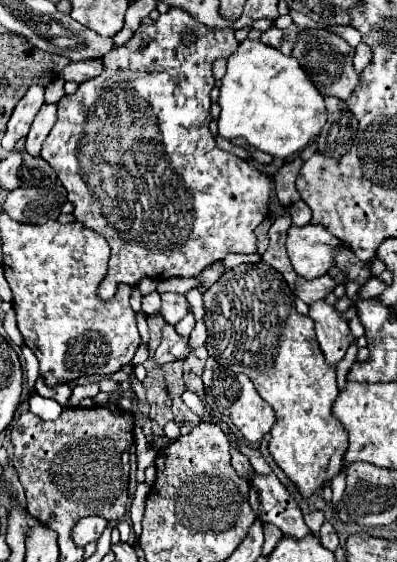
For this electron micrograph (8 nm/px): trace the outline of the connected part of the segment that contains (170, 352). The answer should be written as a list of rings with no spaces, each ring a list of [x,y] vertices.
[[[165,323],[162,328],[162,346],[154,352],[154,362],[156,366],[164,366],[174,360],[184,360],[190,354],[188,338],[178,336],[174,326]]]

